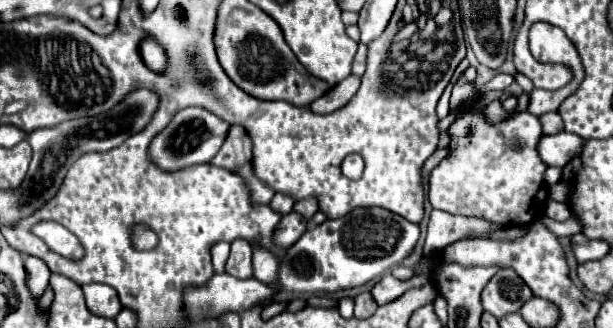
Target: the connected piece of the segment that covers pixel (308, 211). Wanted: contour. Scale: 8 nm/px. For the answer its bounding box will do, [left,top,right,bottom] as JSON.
[295,198,319,220]

